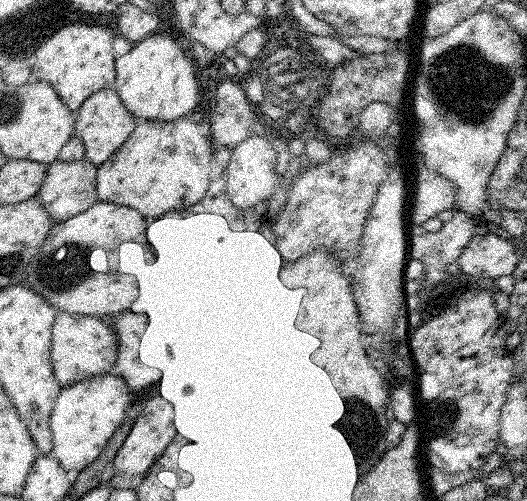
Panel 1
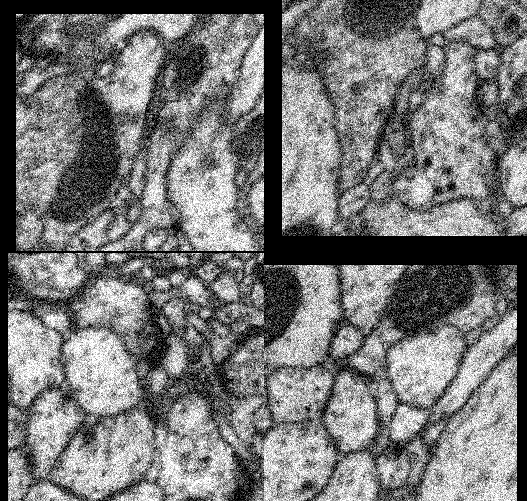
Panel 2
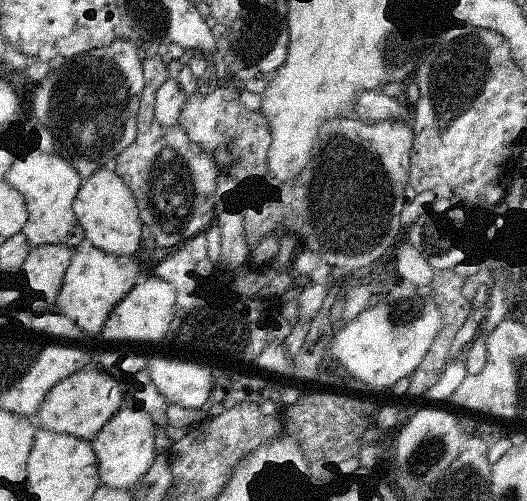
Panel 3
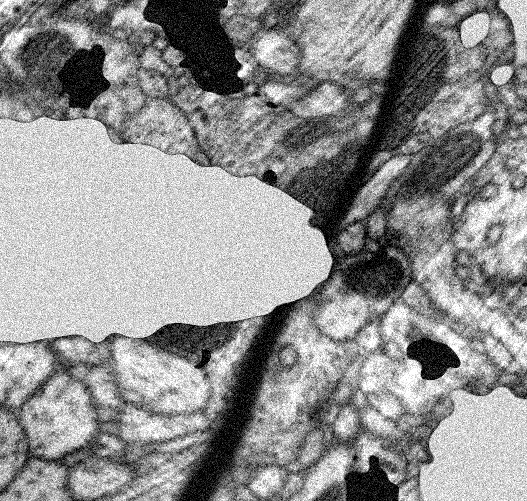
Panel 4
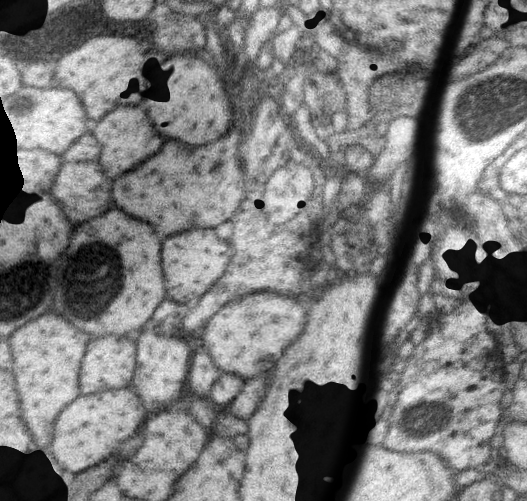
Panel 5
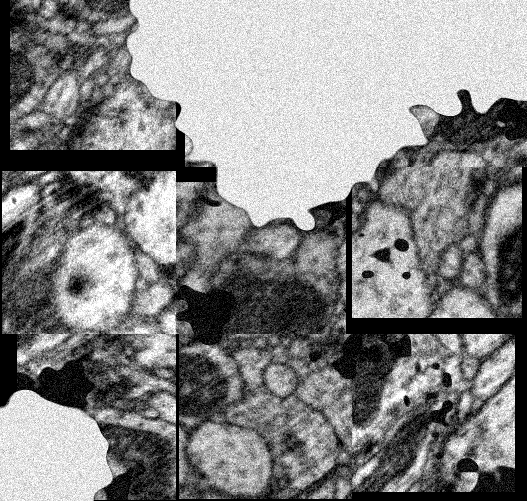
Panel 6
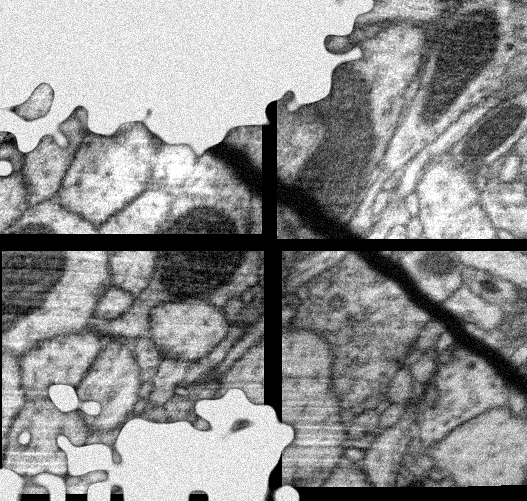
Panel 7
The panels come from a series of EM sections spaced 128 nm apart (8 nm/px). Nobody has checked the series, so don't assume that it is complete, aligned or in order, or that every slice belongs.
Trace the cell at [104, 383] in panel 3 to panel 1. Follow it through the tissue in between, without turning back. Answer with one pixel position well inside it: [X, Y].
[86, 344]

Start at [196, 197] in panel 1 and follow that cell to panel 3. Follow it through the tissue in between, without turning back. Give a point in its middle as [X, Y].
[98, 278]

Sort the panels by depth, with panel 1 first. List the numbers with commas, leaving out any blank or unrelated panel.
1, 5, 2, 7, 4, 6, 3

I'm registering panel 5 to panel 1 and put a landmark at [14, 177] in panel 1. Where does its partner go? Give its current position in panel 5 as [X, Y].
[27, 164]

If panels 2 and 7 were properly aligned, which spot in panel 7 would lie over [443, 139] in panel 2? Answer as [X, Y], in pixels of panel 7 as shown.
[464, 369]

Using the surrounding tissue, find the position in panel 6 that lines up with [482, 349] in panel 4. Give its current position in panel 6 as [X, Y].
[167, 421]

